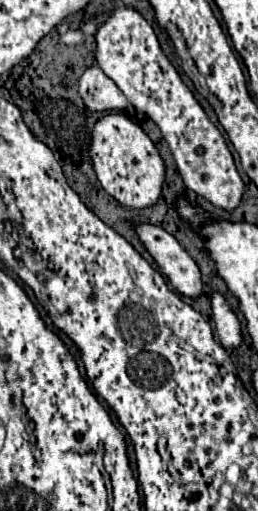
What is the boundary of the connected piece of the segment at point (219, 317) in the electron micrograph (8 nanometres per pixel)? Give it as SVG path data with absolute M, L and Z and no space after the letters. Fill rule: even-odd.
M212 294L210 302L212 302L212 318L222 346L238 348L242 344L242 334L240 334L240 322L236 314L228 308L226 300L220 294Z

